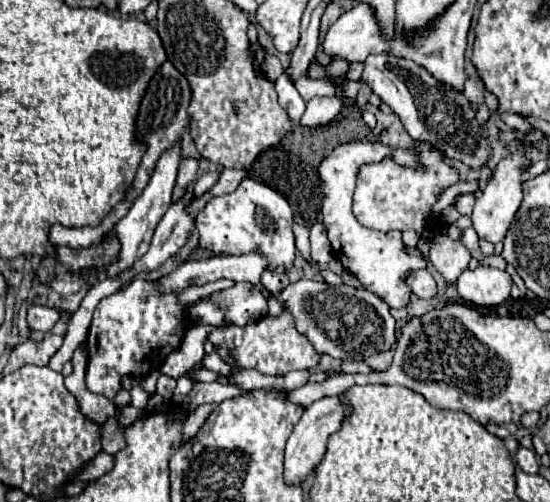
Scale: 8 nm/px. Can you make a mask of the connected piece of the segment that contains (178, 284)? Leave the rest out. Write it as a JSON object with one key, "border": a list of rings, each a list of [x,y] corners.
{"border":[[[250,251],[250,253],[244,253],[244,255],[228,255],[228,257],[210,257],[210,259],[202,259],[202,261],[186,261],[176,271],[172,271],[170,275],[166,275],[166,277],[160,279],[160,289],[162,291],[182,291],[182,289],[186,289],[190,285],[206,285],[206,283],[218,281],[218,279],[248,281],[252,285],[260,286],[268,302],[268,315],[278,317],[282,313],[283,307],[276,299],[271,297],[270,293],[260,283],[260,275],[266,269],[268,269],[268,259],[260,251]]]}

